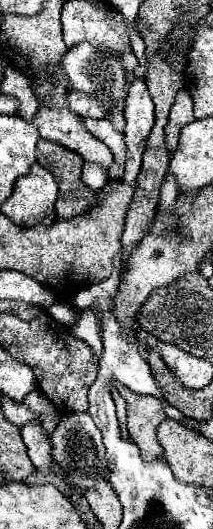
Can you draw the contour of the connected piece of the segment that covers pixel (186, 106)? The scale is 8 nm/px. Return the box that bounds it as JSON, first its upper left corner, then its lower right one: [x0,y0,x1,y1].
[165,89,195,153]

